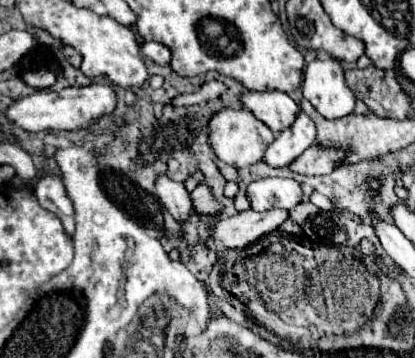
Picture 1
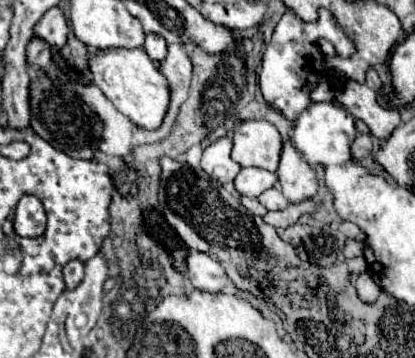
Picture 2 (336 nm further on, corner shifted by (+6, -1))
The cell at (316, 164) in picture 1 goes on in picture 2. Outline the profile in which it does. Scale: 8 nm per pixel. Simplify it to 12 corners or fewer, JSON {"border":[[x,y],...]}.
{"border":[[357,135],[351,145],[351,159],[371,153],[369,135]]}

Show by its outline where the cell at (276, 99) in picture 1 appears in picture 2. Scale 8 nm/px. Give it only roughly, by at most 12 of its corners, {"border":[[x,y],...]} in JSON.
{"border":[[283,137],[277,177],[289,203],[315,197],[315,165]]}

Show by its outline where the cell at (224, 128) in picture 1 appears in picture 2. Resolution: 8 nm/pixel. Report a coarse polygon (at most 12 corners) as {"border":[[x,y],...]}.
{"border":[[243,121],[231,159],[277,169],[281,135],[269,121]]}

